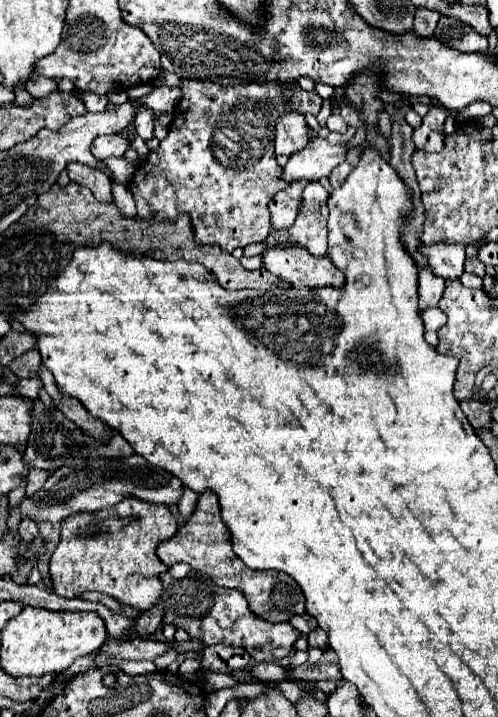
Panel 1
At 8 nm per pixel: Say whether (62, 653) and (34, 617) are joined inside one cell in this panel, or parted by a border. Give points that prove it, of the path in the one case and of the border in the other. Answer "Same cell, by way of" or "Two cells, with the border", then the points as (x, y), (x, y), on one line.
Same cell, by way of (57, 653), (44, 634), (32, 632)

